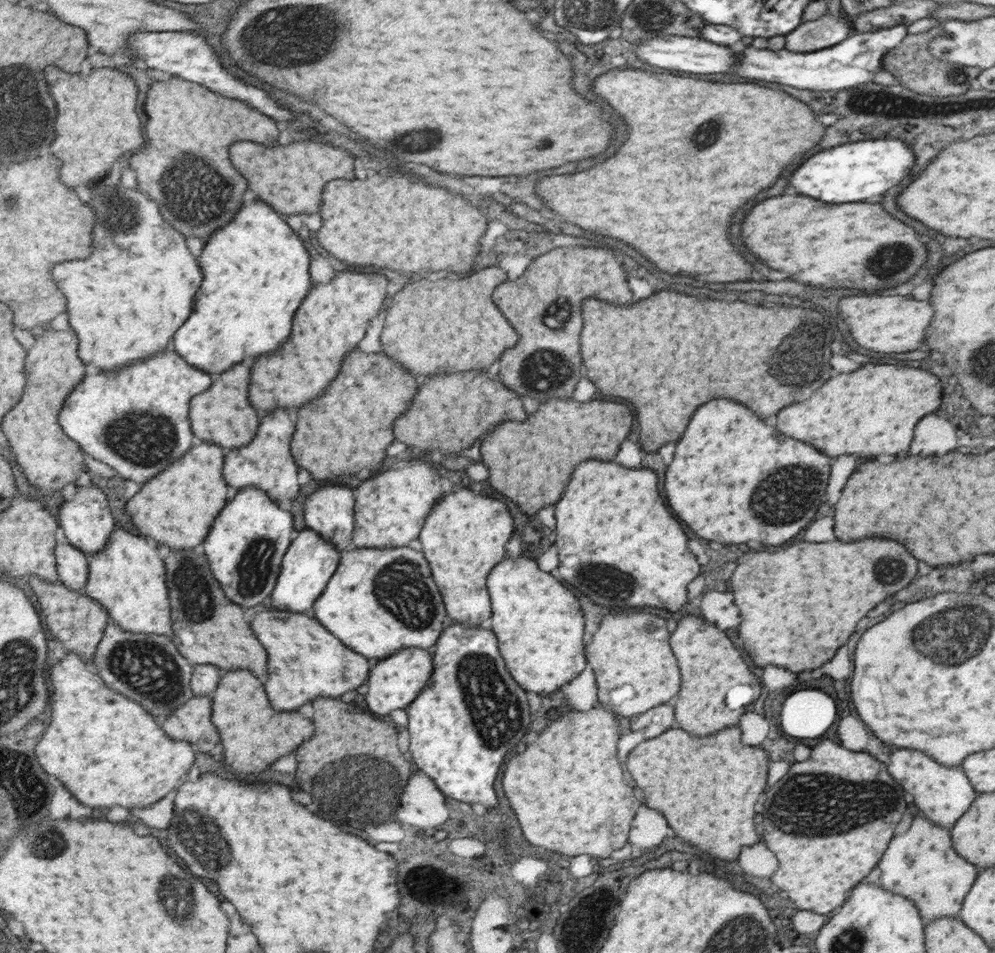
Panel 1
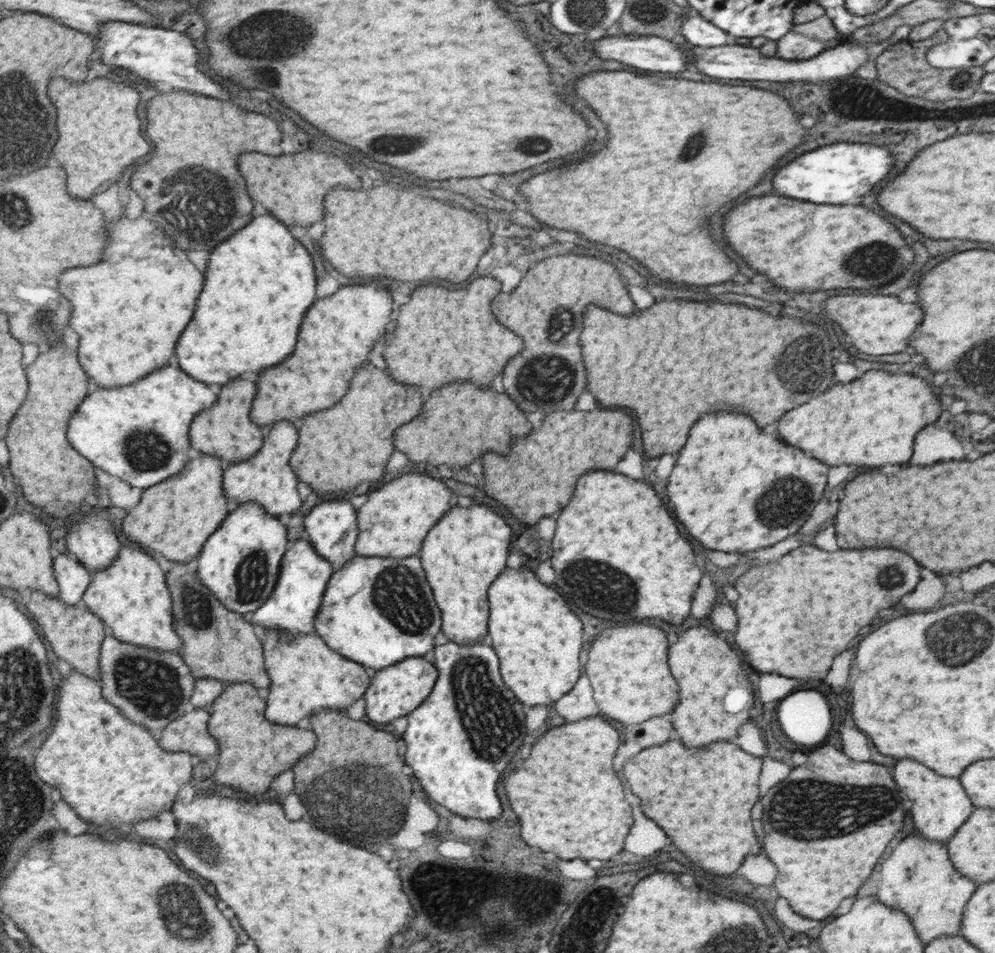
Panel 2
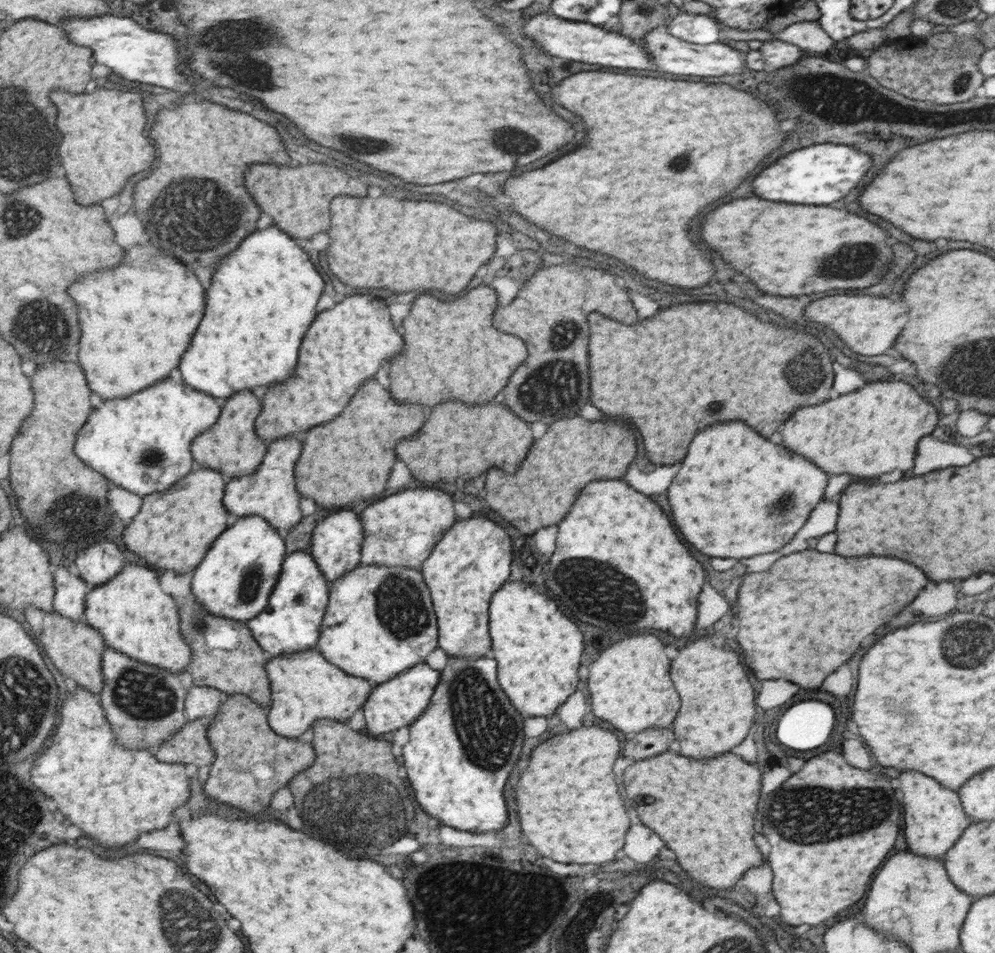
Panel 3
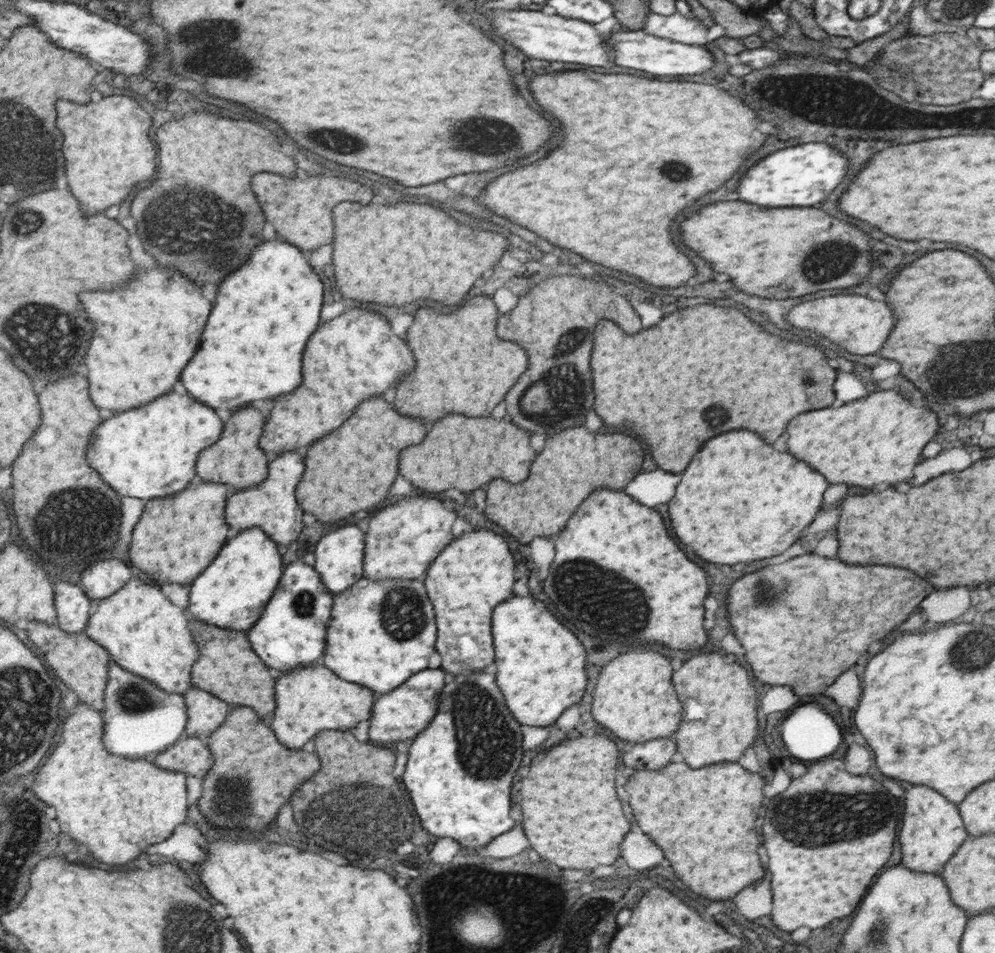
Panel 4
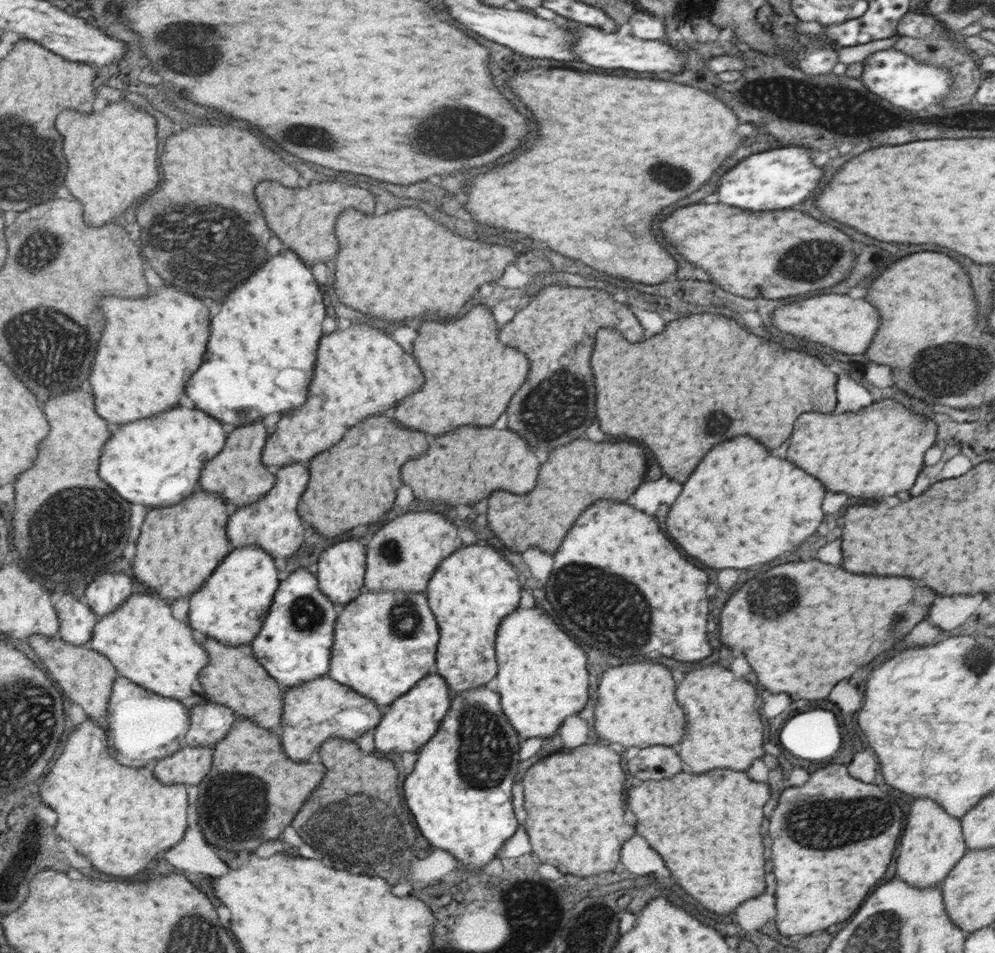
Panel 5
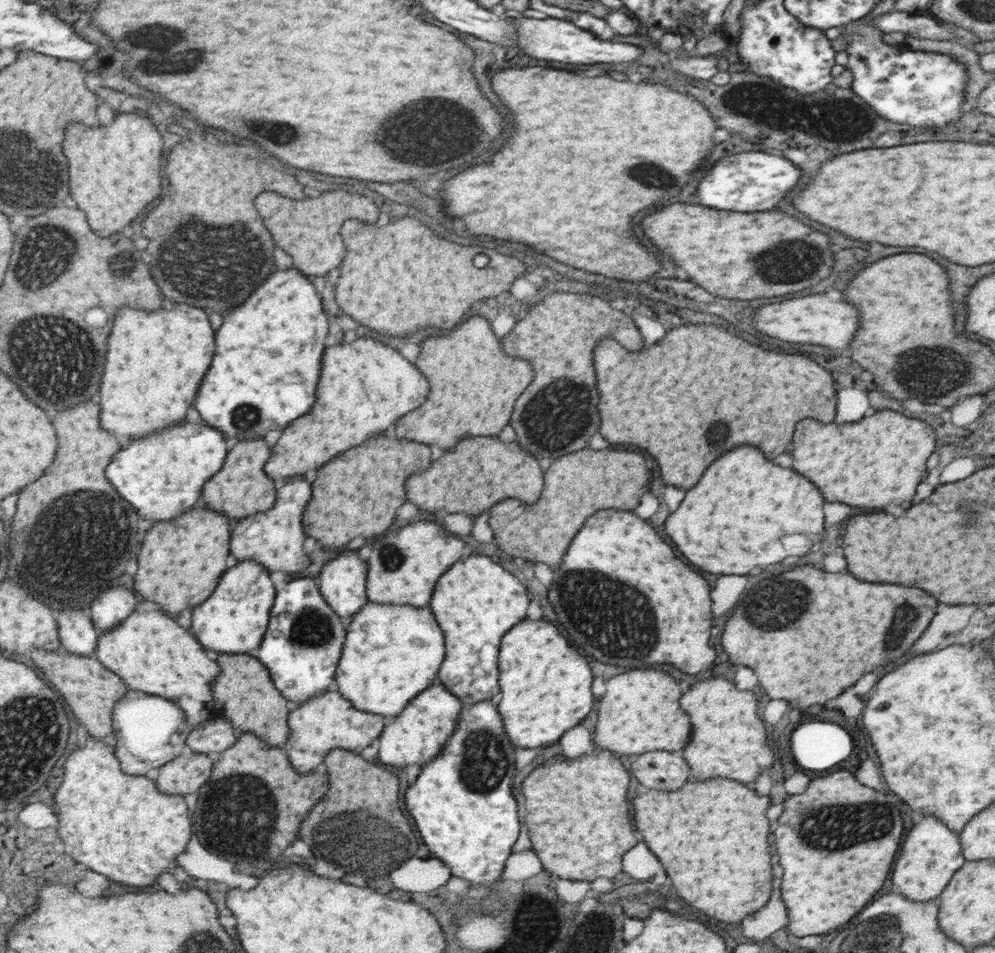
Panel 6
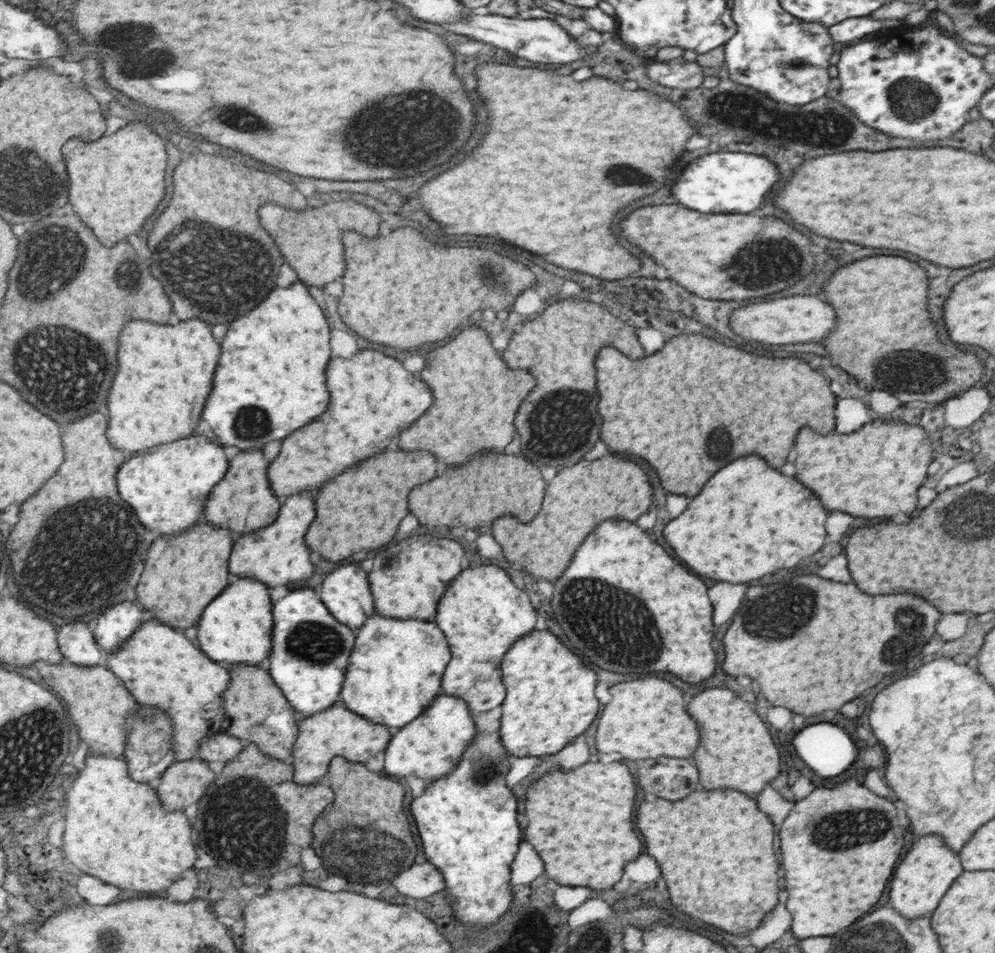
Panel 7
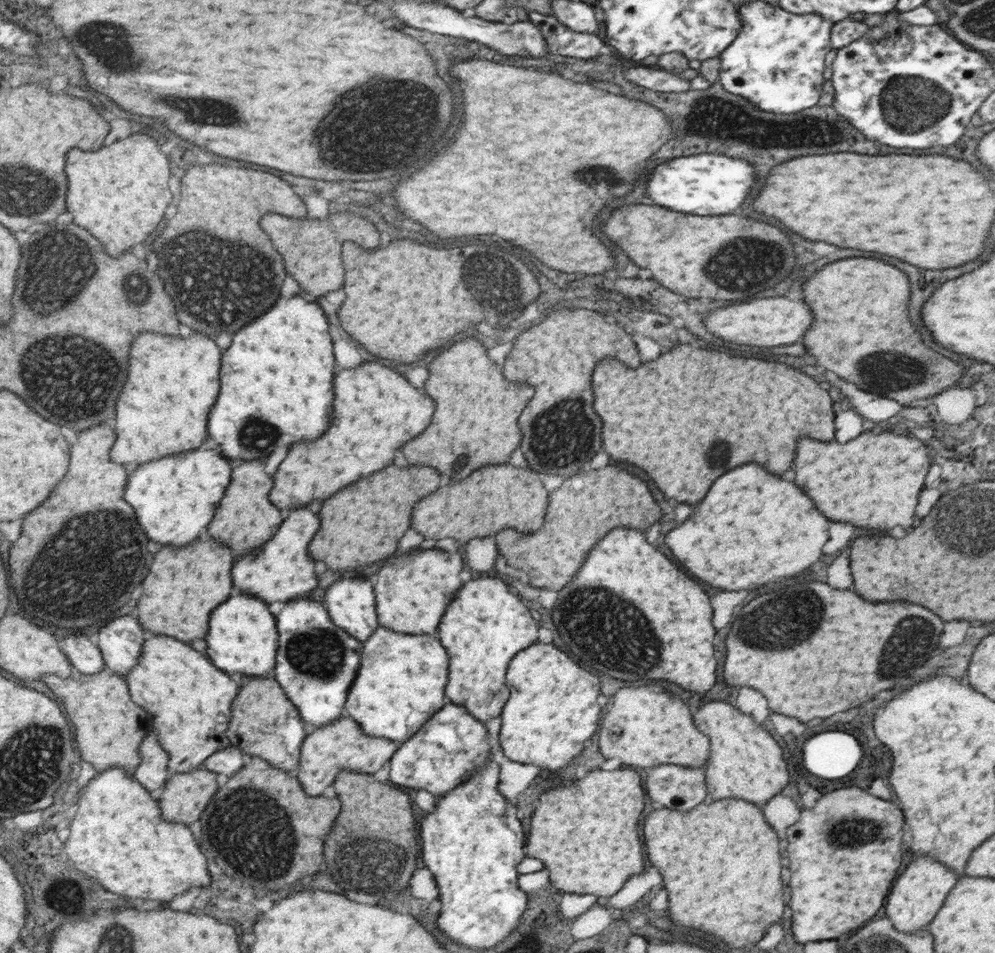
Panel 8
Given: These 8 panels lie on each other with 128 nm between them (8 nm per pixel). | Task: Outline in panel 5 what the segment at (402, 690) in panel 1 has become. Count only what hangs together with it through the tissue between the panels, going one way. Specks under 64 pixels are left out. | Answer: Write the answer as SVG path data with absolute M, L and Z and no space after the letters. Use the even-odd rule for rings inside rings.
M430 673L412 688L405 692L396 702L383 709L384 717L373 729L376 752L382 755L388 752L418 752L436 735L440 723L449 714L450 694L445 677Z

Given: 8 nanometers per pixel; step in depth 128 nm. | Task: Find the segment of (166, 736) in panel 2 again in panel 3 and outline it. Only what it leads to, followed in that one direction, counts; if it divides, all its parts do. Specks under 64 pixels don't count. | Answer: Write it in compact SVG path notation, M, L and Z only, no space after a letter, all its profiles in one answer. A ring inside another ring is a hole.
M202 720L189 721L187 725L170 740L156 750L157 757L176 764L197 764L210 766L216 762L216 750L209 737L210 722Z

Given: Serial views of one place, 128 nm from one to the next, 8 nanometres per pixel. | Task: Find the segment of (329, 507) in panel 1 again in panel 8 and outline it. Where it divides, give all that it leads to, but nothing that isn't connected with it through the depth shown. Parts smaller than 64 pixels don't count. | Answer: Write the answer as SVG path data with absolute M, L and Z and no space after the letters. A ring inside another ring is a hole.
M340 580L332 584L332 588L326 592L325 602L333 621L345 628L352 636L360 641L366 641L378 628L376 592L372 590L372 582L368 580Z

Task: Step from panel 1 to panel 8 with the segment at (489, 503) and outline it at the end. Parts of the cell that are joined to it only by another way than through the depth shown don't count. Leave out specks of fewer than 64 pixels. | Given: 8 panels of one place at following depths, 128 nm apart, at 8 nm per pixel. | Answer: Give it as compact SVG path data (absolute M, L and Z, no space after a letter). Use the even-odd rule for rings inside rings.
M476 578L462 588L462 596L450 604L450 612L446 612L446 620L442 620L442 628L438 628L438 636L442 646L450 656L450 680L446 686L446 698L449 702L462 705L478 717L483 723L490 718L500 716L510 690L506 686L506 670L508 662L524 648L532 646L538 640L538 624L528 612L528 608L514 596L508 586L498 578Z

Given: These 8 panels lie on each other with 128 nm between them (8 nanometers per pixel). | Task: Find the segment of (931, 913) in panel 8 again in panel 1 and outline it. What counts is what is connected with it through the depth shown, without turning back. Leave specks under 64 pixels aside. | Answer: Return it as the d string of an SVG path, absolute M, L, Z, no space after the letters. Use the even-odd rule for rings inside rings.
M896 750L890 758L890 772L894 772L894 780L898 780L898 784L906 789L914 796L914 804L920 809L920 813L924 813L926 817L934 823L940 824L942 828L951 829L954 823L970 808L972 802L977 797L978 792L973 788L971 781L964 769L959 766L946 766L940 764L933 758L924 756L918 750Z

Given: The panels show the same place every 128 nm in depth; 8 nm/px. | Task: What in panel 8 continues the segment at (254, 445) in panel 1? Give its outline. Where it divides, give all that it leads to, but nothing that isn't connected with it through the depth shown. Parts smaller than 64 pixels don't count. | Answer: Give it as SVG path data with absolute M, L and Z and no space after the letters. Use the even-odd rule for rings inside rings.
M296 508L290 514L292 516L285 520L278 534L265 544L264 550L254 552L254 556L244 556L234 568L236 586L242 588L242 592L262 596L270 604L278 600L289 603L291 600L306 598L320 586L316 576L316 562L310 556L310 542L320 532L322 520L310 508Z

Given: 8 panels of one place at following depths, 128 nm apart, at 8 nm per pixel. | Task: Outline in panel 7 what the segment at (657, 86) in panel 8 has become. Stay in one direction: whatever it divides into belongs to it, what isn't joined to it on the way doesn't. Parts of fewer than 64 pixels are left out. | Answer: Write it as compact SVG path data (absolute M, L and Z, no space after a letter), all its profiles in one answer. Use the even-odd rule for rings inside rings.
M683 57L648 66L648 78L652 80L650 82L666 88L692 90L702 85L704 77L700 64L686 61Z

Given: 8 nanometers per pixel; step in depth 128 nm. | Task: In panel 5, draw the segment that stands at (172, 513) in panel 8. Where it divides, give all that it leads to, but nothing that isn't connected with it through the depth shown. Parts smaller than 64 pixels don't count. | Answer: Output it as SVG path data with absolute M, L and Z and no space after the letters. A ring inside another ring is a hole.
M182 405L138 422L118 425L102 457L102 478L131 503L152 509L176 506L196 492L206 465L225 450L231 430L226 427L224 432L224 426L208 412Z

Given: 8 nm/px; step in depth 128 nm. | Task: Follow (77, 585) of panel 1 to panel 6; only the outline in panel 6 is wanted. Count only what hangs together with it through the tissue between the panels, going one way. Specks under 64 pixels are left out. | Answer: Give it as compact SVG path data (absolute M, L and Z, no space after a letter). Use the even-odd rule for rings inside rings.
M68 608L62 612L59 624L61 642L68 651L84 656L97 656L102 632L88 610Z

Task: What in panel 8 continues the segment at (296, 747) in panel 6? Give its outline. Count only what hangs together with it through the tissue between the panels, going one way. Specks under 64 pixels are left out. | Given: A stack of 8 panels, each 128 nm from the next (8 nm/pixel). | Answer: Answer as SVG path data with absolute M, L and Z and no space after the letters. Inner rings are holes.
M345 714L332 724L317 727L317 730L306 739L300 770L297 772L298 777L310 796L322 796L330 786L334 786L343 770L374 775L393 758L399 746L389 738L366 735L358 721Z

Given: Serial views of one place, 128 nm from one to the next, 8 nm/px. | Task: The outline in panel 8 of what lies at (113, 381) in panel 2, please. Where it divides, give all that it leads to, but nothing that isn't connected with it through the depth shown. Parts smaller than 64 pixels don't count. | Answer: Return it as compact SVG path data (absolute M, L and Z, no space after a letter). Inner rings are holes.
M144 334L132 350L126 392L118 404L118 444L114 461L136 472L146 462L158 461L204 446L210 414L218 402L222 380L222 348L206 334L174 338Z

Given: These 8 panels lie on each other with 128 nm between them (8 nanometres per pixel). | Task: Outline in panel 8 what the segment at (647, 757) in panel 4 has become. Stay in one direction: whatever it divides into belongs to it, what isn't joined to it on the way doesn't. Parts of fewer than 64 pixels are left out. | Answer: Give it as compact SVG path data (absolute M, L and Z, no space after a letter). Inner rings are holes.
M677 764L652 767L645 785L650 798L664 808L692 810L702 805L707 794L704 768L688 768Z

